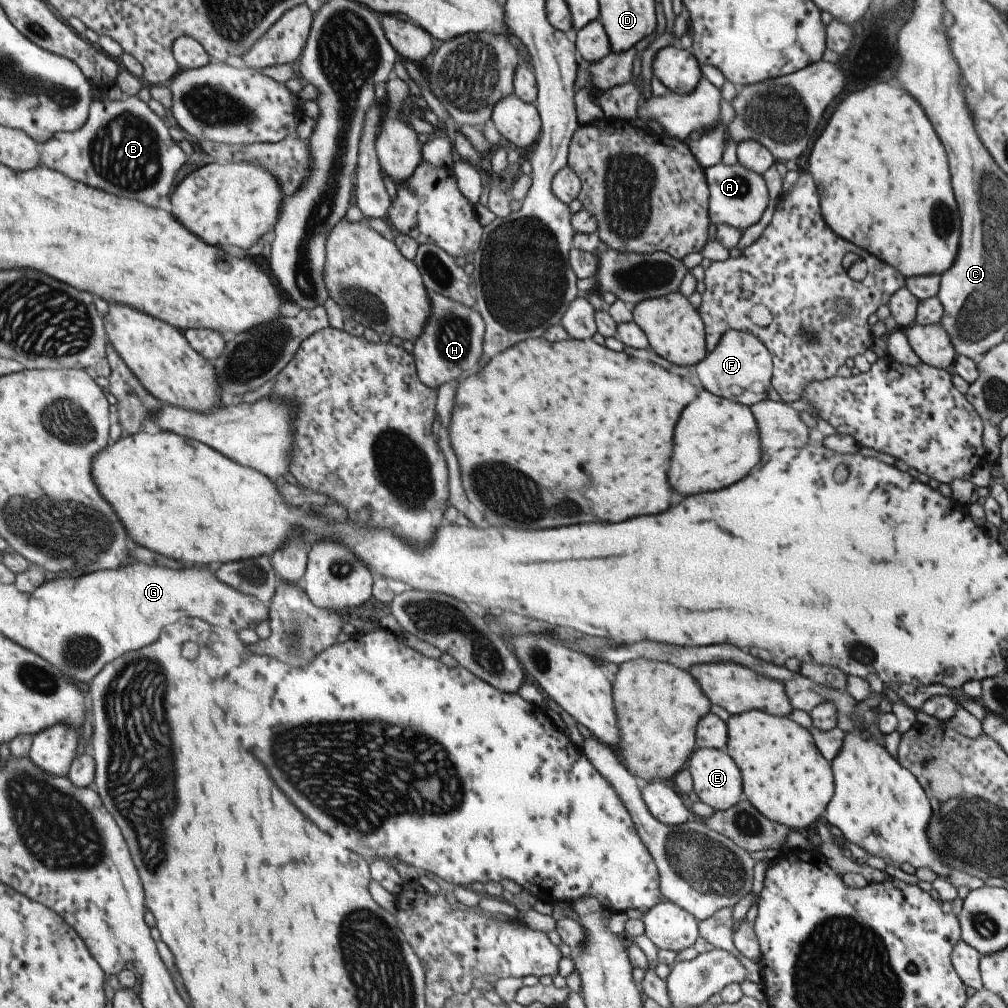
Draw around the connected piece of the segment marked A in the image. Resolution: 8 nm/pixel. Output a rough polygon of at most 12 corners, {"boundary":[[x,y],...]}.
{"boundary":[[739,163],[703,169],[706,216],[742,232],[769,195],[760,174]]}

